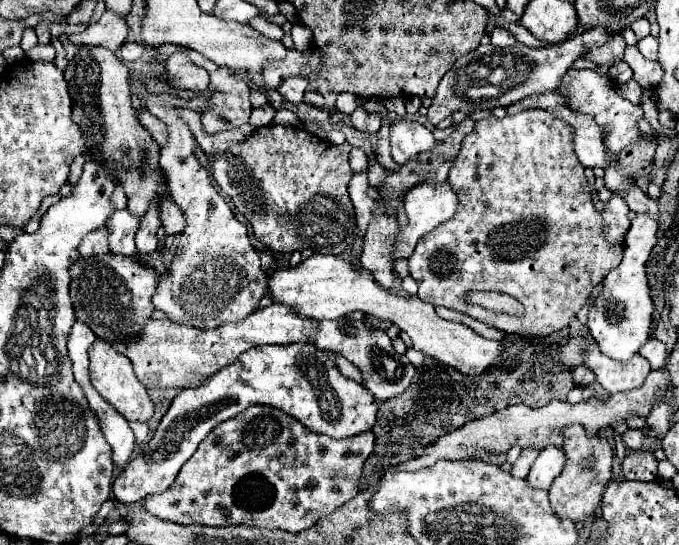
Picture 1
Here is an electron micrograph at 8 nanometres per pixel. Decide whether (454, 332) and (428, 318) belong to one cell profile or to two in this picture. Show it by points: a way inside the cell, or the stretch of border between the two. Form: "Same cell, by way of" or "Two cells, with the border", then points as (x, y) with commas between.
Same cell, by way of (441, 326)

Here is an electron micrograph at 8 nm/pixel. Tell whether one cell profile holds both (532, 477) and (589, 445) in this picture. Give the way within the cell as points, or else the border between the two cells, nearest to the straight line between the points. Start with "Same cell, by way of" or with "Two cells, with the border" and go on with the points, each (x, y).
Two cells, with the border (548, 491), (553, 480), (559, 476), (564, 468), (566, 458), (561, 447)

